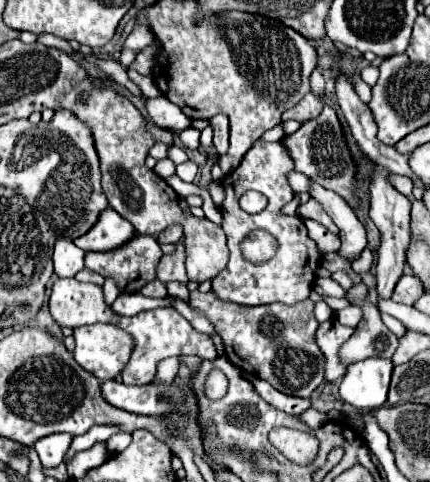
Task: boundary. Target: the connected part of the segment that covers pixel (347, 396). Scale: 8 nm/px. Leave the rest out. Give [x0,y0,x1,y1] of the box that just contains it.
[339,358,393,410]

